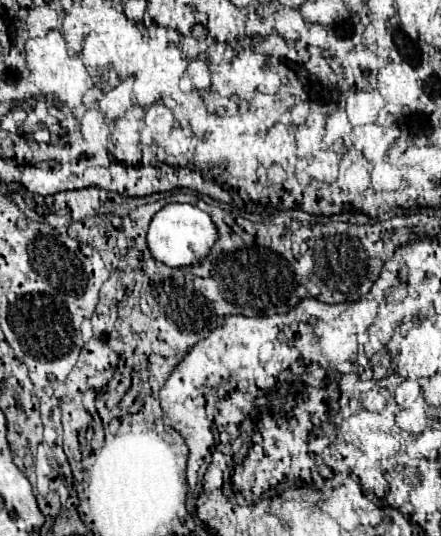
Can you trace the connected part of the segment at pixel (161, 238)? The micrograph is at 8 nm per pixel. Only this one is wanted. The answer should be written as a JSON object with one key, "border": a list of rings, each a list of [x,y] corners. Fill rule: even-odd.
{"border":[[[170,203],[162,207],[148,229],[148,249],[152,257],[168,267],[190,267],[202,263],[218,239],[218,229],[208,213],[188,203]]]}

